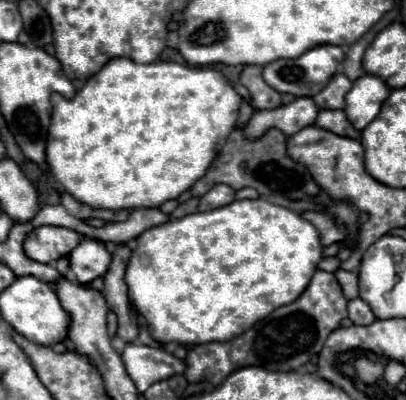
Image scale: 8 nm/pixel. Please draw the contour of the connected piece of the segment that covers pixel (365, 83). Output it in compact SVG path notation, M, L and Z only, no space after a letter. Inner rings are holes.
M364 74L352 84L352 90L346 94L344 112L348 114L356 130L364 130L368 122L376 118L388 94L390 94L390 86L380 76L374 74Z

